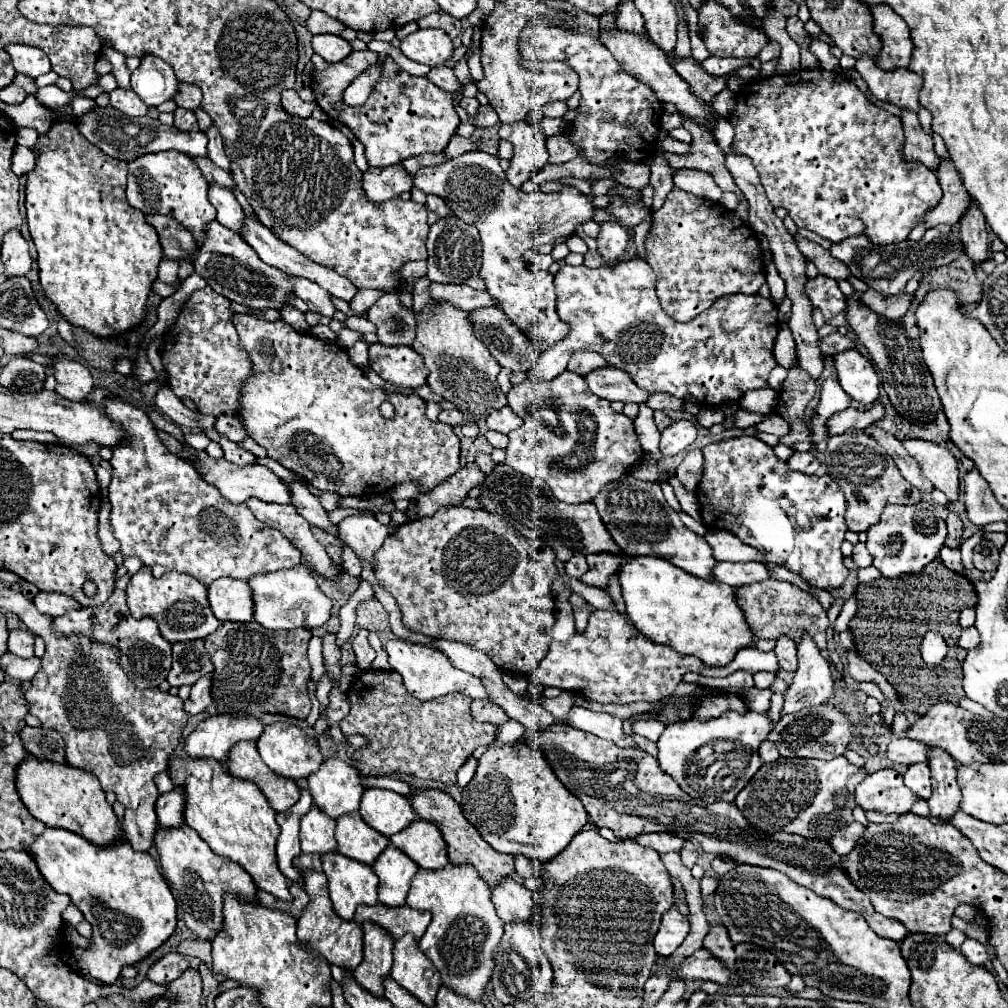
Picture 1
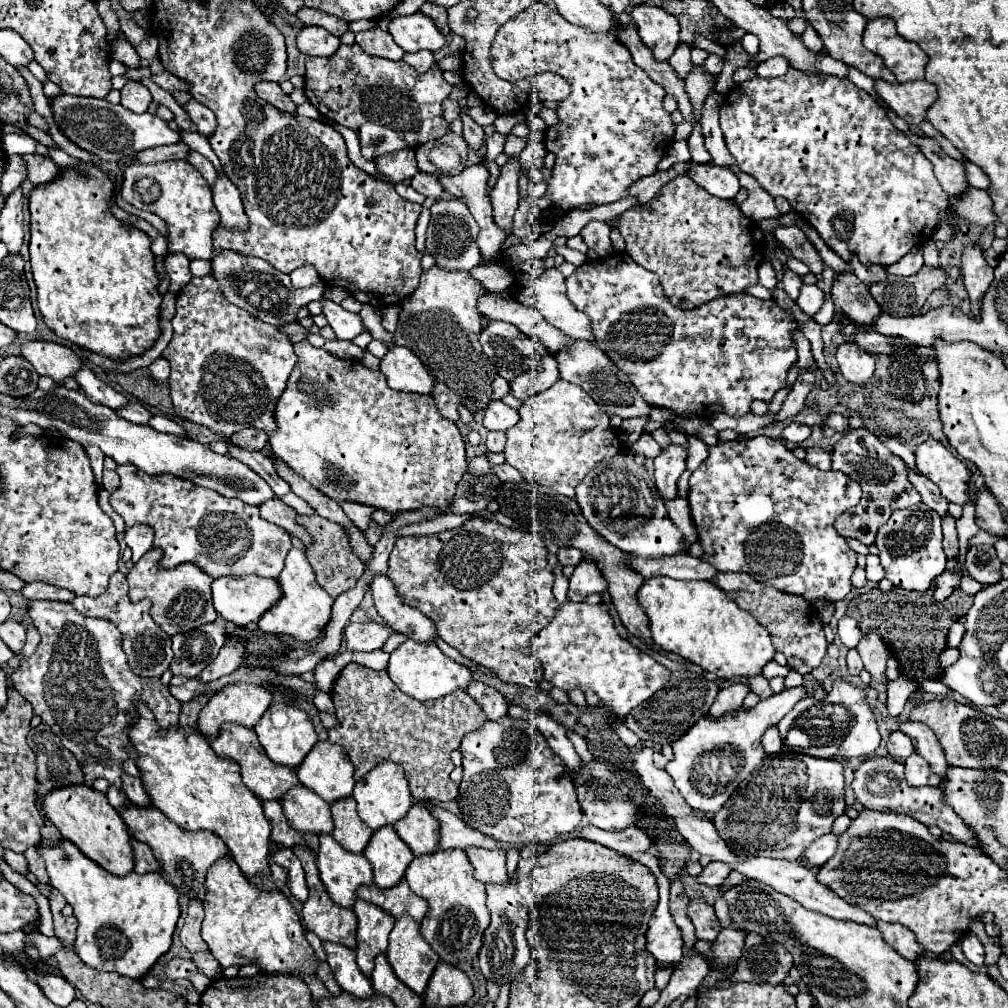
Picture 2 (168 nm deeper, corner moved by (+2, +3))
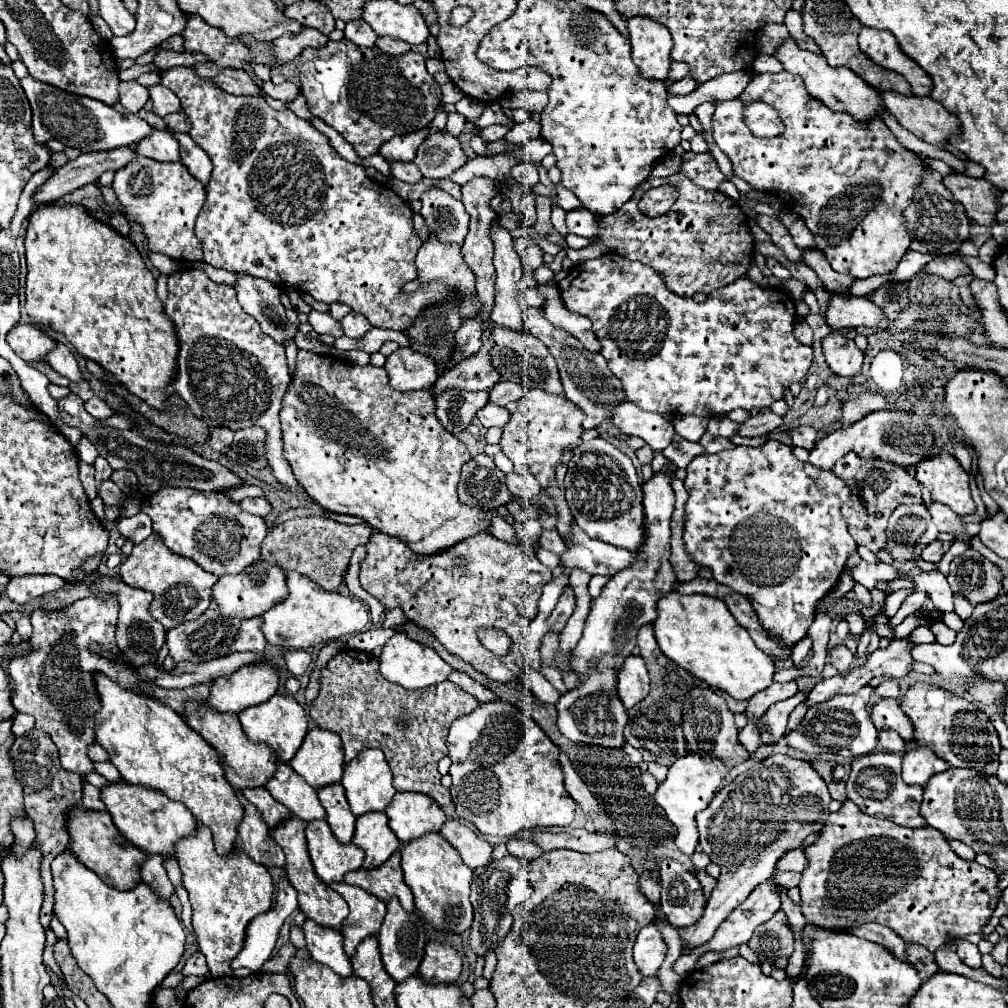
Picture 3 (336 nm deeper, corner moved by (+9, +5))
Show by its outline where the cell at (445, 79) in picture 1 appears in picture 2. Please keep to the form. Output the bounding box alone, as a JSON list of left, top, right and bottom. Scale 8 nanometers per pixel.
[404,50,436,72]

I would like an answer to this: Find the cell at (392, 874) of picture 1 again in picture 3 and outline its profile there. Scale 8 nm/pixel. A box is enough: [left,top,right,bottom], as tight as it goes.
[351,812,401,870]

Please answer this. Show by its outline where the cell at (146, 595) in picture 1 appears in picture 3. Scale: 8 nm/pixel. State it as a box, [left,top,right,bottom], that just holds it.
[121,533,219,630]

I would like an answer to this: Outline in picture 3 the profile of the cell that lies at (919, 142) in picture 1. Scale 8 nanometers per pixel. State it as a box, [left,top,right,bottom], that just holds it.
[943,174,1001,226]

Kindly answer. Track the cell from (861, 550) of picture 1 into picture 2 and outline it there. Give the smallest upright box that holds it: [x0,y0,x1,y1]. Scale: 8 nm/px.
[866,554,884,582]

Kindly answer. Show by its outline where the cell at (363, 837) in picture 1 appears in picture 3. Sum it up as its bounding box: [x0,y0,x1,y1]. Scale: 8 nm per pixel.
[317,782,355,844]

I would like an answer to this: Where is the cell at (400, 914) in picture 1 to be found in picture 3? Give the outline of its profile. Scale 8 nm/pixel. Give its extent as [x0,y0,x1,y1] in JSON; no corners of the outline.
[343,852,413,912]

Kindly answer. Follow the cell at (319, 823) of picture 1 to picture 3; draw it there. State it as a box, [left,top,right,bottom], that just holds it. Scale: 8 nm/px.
[265,762,325,822]

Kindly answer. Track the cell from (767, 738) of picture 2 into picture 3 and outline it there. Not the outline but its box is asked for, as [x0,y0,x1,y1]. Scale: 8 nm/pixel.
[763,688,811,740]

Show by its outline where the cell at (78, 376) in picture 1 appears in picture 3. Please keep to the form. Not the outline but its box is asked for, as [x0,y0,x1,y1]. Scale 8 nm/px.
[7,324,55,362]

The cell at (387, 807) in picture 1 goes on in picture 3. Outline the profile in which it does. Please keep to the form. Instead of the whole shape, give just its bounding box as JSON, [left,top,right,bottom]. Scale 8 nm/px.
[341,748,397,816]

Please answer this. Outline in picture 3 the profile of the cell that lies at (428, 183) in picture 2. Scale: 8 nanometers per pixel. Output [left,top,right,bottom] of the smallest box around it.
[389,162,423,184]

